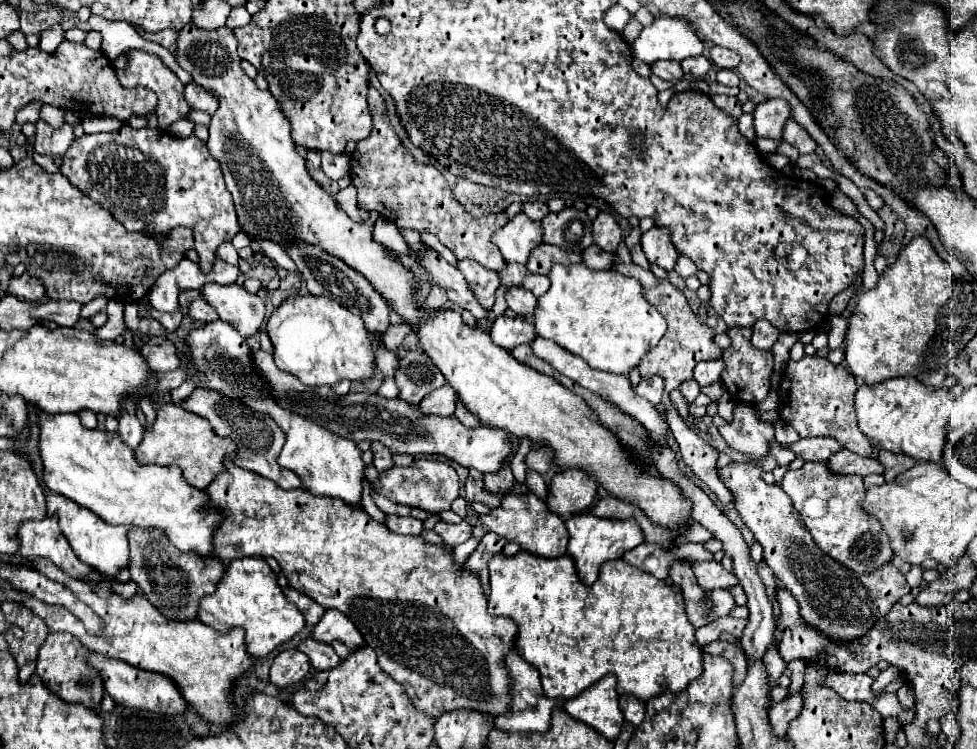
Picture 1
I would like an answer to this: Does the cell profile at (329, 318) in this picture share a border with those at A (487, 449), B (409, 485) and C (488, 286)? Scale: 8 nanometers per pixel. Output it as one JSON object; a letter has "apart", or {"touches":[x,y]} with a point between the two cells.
{"A":{"touches":[295,375]},"B":"apart","C":"apart"}

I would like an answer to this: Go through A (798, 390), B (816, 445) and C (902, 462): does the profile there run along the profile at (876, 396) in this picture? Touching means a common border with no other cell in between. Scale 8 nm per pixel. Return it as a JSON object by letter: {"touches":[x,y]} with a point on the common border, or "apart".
{"A":{"touches":[856,416]},"B":"apart","C":{"touches":[900,453]}}

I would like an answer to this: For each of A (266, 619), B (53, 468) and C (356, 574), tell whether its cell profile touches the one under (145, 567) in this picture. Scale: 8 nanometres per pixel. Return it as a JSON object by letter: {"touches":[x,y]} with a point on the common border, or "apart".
{"A":{"touches":[212,593]},"B":{"touches":[172,544]},"C":{"touches":[220,560]}}

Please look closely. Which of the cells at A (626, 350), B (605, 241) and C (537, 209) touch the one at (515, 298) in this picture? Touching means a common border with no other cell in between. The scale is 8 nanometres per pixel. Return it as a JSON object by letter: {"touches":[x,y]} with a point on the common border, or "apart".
{"A":{"touches":[536,307]},"B":"apart","C":"apart"}

